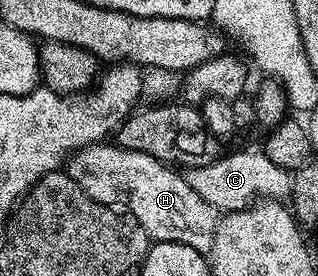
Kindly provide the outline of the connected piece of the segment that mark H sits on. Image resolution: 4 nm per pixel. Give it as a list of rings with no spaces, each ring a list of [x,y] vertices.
[[[99,142],[90,144],[81,152],[75,152],[69,157],[64,171],[73,178],[76,186],[80,186],[80,190],[84,190],[84,194],[88,194],[88,198],[101,204],[121,206],[125,209],[136,222],[140,222],[140,226],[144,226],[151,241],[180,242],[184,246],[192,246],[203,254],[209,253],[210,247],[214,245],[214,232],[218,229],[220,219],[218,209],[208,206],[208,202],[204,202],[204,198],[200,198],[200,194],[196,194],[196,190],[188,186],[186,177],[181,171],[163,164],[161,160],[136,149],[119,147],[114,142]]]

